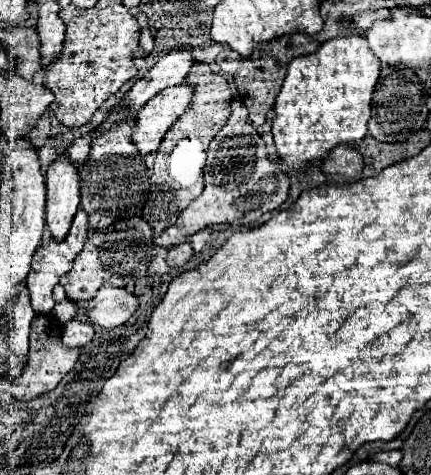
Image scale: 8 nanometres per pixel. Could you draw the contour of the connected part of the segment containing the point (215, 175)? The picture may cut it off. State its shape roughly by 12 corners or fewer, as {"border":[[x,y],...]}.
{"border":[[231,103],[203,193],[161,247],[217,223],[257,223],[289,195],[287,165]]}

